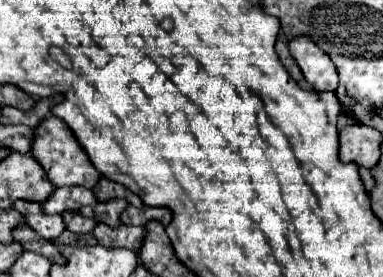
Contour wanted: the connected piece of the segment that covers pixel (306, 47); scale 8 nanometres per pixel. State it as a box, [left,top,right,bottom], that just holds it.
[289,36,337,92]

